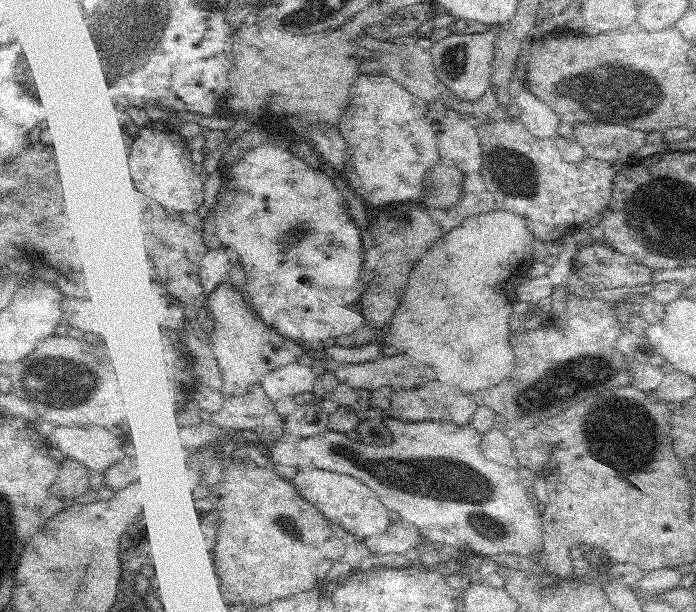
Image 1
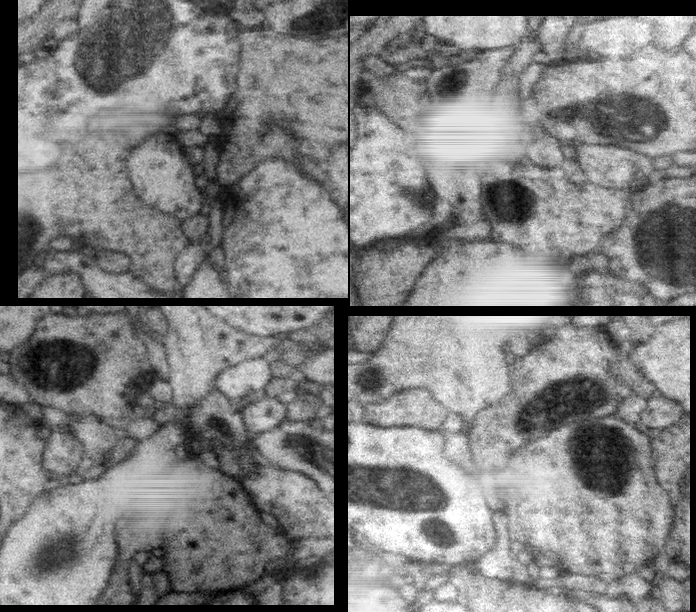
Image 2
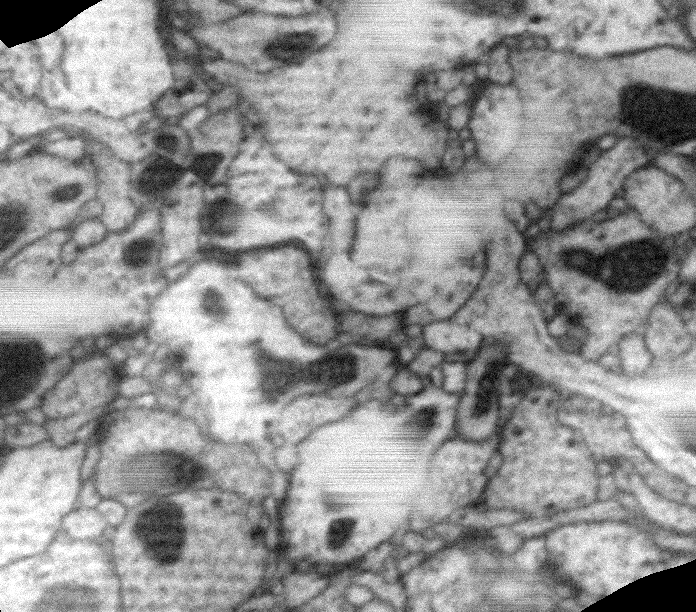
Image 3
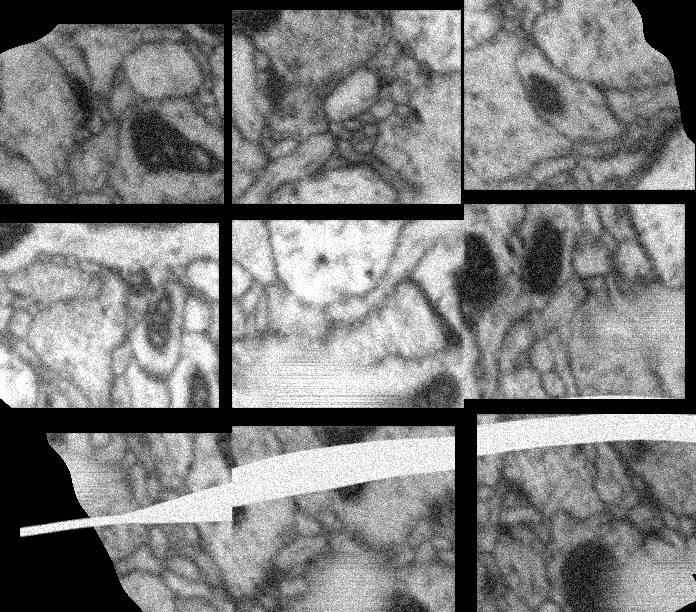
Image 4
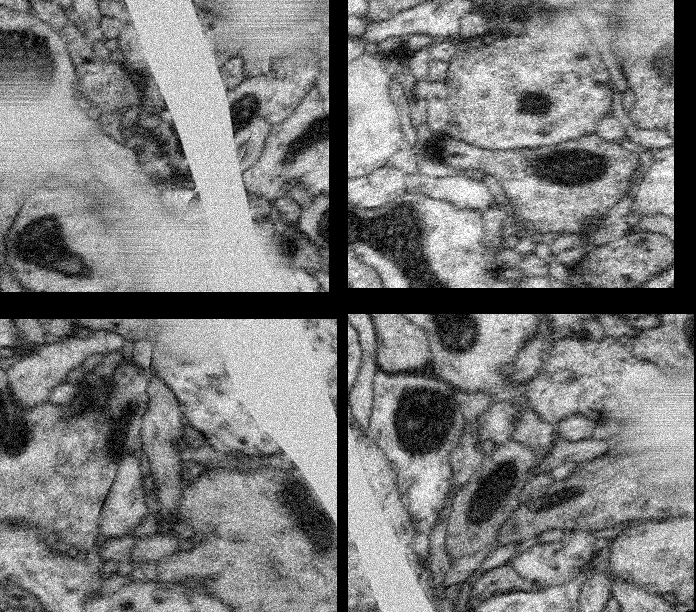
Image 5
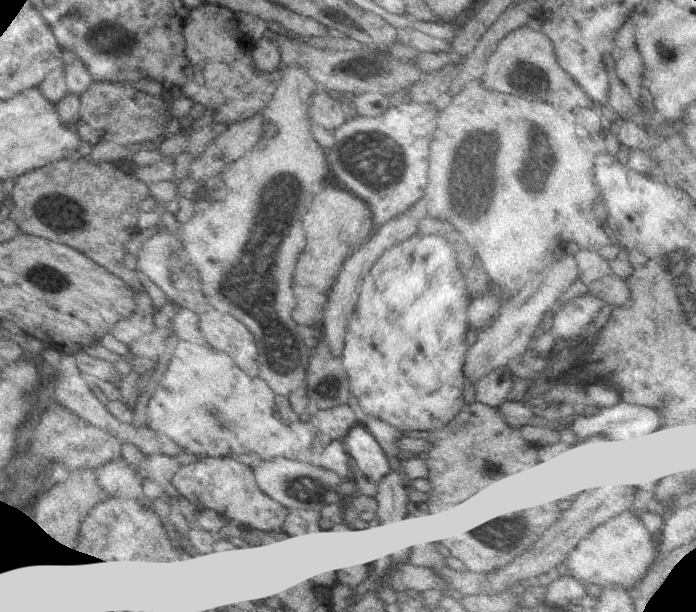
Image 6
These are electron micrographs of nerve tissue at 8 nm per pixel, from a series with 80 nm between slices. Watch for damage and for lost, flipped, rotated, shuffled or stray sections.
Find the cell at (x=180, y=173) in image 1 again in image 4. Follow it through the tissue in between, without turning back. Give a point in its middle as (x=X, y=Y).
(x=353, y=97)

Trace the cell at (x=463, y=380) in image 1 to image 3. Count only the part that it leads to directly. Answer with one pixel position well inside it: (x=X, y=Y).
(x=244, y=362)

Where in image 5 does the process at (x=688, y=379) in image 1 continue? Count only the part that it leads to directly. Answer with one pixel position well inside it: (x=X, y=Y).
(x=653, y=139)

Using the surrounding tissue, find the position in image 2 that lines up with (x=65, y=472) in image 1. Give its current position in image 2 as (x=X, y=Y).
(x=55, y=453)

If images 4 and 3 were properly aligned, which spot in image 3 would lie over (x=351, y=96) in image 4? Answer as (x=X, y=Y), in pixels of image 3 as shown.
(x=502, y=124)

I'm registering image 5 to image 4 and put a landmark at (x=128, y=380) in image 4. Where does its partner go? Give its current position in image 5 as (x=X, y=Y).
(x=254, y=66)

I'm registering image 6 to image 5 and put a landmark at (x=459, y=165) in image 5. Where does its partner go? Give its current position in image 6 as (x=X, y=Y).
(x=147, y=283)

